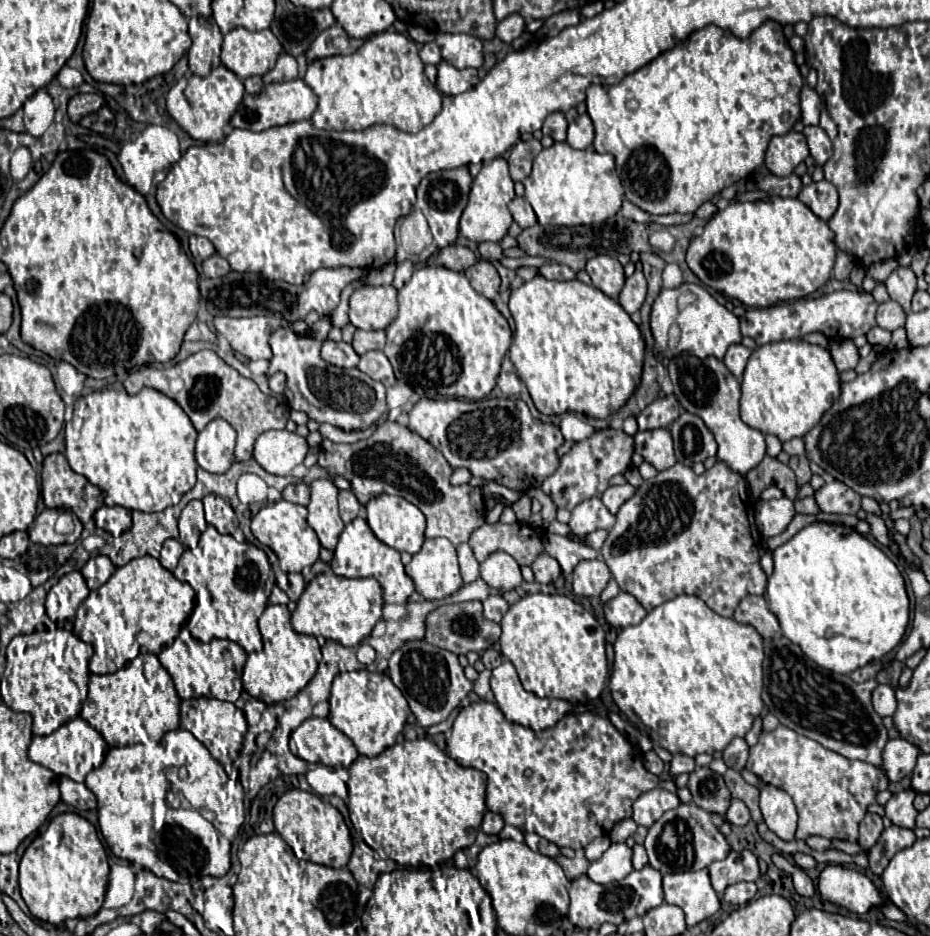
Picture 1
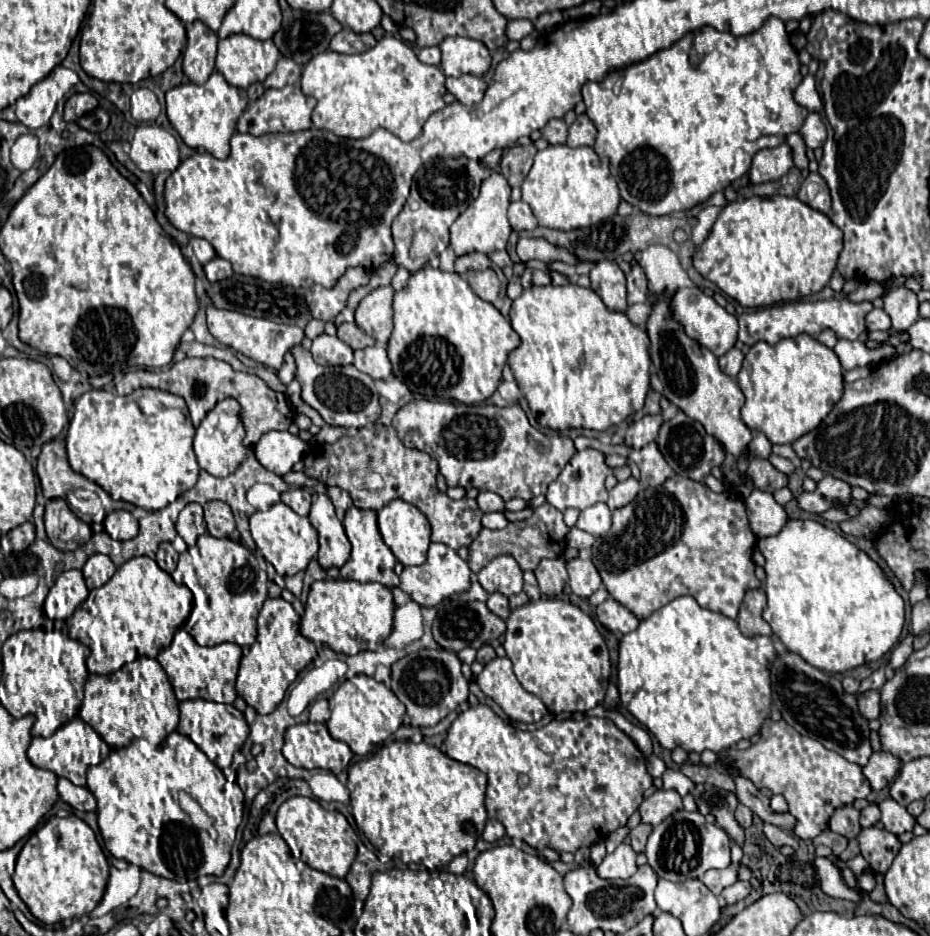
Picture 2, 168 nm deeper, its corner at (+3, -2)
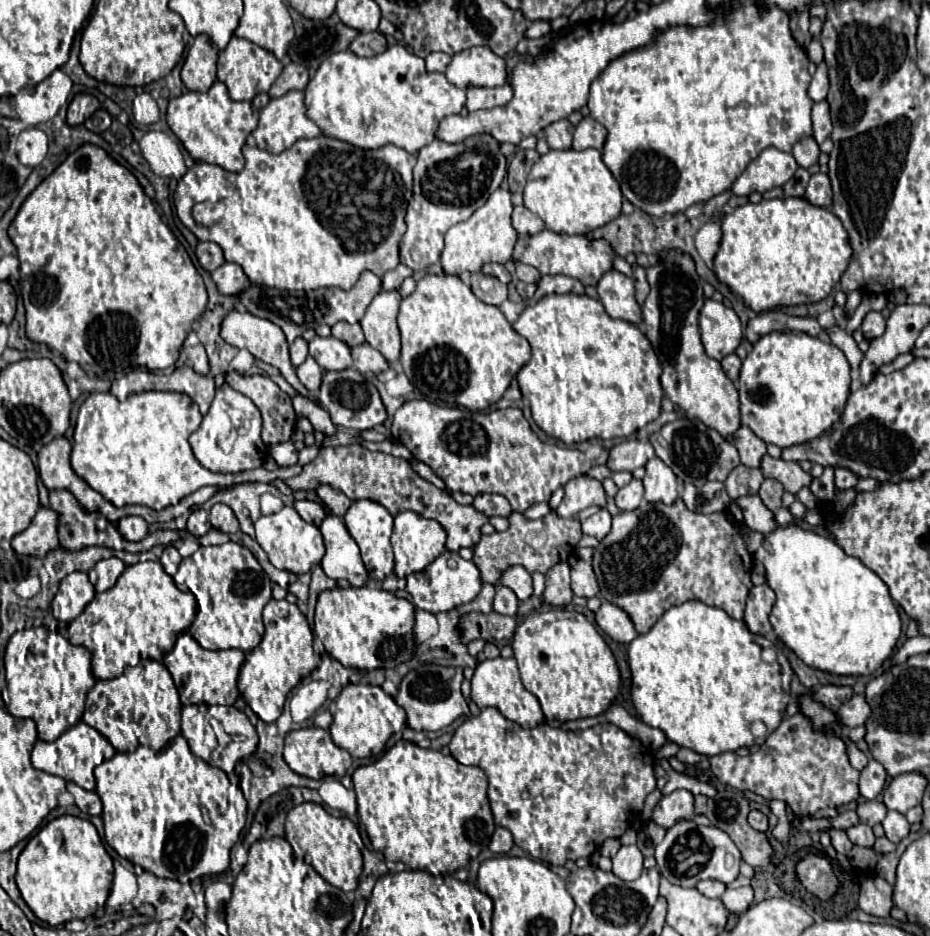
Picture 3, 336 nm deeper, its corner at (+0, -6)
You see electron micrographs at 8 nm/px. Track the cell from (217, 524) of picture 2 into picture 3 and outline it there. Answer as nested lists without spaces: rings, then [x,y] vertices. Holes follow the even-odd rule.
[[[216,503],[210,509],[210,523],[212,523],[212,527],[216,527],[224,533],[238,533],[240,531],[240,525],[238,525],[234,511],[224,503]]]

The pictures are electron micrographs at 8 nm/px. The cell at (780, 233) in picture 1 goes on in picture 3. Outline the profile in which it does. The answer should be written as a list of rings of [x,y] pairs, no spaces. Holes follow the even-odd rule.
[[[770,199],[736,207],[722,219],[722,241],[714,257],[716,277],[754,311],[818,303],[830,295],[852,257],[842,221],[808,199]]]

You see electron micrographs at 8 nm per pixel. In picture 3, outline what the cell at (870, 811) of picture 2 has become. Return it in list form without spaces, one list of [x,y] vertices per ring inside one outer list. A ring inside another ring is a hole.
[[[860,801],[858,807],[856,807],[856,813],[860,817],[862,823],[866,825],[876,825],[880,823],[884,817],[886,817],[886,805],[882,801]]]

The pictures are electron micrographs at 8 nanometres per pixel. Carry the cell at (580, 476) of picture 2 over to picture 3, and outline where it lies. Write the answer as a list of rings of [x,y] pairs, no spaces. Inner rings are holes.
[[[586,475],[578,479],[570,479],[570,483],[564,485],[564,491],[566,491],[564,499],[556,509],[558,517],[564,517],[564,519],[576,517],[582,509],[590,505],[606,507],[606,493],[602,491],[602,483]]]

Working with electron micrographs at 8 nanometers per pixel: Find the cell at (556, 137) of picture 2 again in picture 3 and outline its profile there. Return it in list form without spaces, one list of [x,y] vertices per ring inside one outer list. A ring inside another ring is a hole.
[[[560,119],[550,123],[546,129],[546,141],[550,149],[570,149],[572,147],[572,135],[574,135],[574,125],[568,119]]]

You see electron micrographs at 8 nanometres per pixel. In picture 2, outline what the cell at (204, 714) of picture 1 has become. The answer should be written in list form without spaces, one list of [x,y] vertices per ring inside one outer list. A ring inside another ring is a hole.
[[[205,699],[183,701],[179,705],[179,709],[181,709],[181,721],[179,721],[177,731],[187,735],[217,767],[227,769],[233,761],[233,753],[237,749],[241,749],[241,745],[245,743],[245,739],[249,735],[249,727],[247,727],[243,713],[237,711],[233,705],[213,703],[213,701],[205,701]]]

